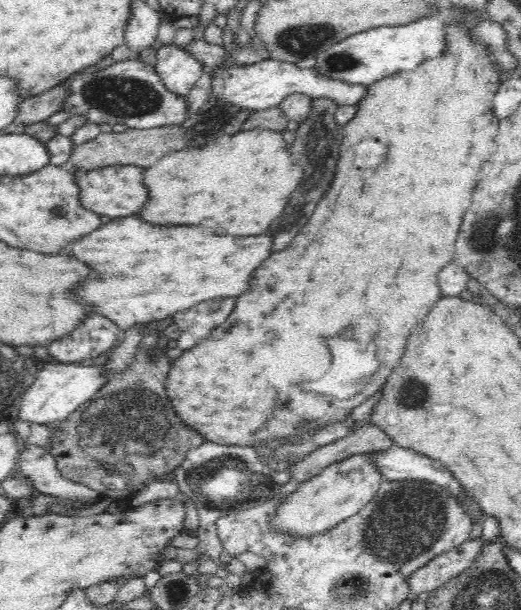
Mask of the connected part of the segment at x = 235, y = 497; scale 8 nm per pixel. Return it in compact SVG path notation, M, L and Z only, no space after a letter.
M204 440L187 453L175 470L175 480L181 493L190 497L197 507L200 518L207 510L217 513L241 511L241 508L254 508L281 495L281 488L290 481L291 475L288 470L271 471L255 450L255 447L227 446Z

